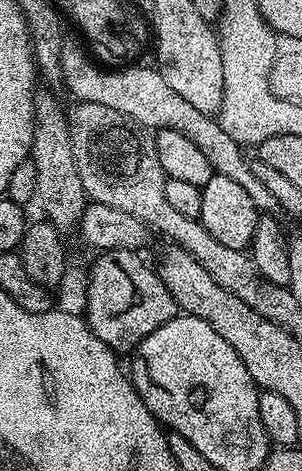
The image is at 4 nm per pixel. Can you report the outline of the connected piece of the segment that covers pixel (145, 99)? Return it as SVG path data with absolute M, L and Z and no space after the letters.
M65 43L62 47L64 86L67 92L70 91L73 93L73 98L75 98L76 101L102 103L102 107L110 107L114 111L122 111L122 115L134 119L149 131L155 131L157 129L182 131L182 135L186 135L186 139L191 139L191 141L198 146L198 151L202 151L202 155L206 155L206 159L210 159L210 167L212 170L226 175L226 179L234 179L234 183L238 183L242 187L242 191L246 191L246 195L250 195L250 203L254 203L254 207L261 214L271 214L273 212L271 209L276 209L278 205L274 193L268 191L265 184L254 175L250 161L244 158L245 150L237 143L235 137L226 135L226 131L220 126L219 120L217 120L215 116L198 111L190 103L186 103L186 99L182 99L182 95L178 95L174 91L174 87L170 87L170 83L166 83L166 79L160 74L159 68L136 68L138 67L108 68L93 60L87 52L84 54L78 46L72 45L72 43Z

